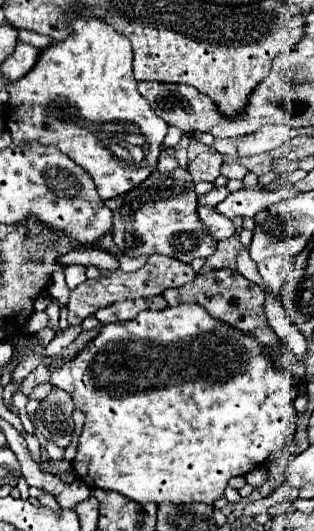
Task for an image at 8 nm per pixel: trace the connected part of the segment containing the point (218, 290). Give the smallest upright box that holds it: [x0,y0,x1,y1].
[162,268,282,350]

